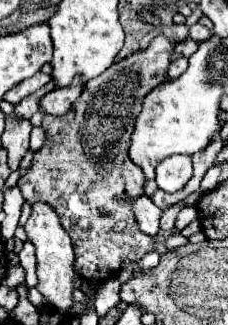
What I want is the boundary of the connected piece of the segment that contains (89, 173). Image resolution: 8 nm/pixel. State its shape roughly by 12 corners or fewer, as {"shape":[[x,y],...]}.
{"shape":[[174,47],[90,79],[18,187],[56,209],[76,271],[106,281],[158,249],[130,209],[128,147]]}

